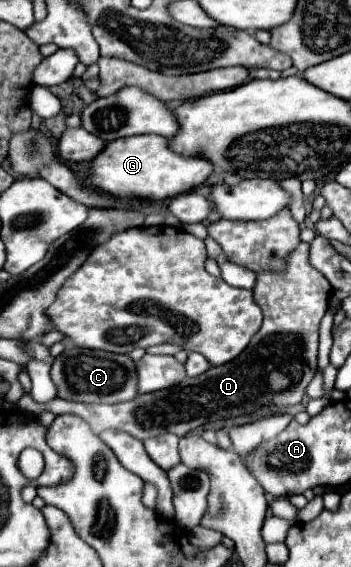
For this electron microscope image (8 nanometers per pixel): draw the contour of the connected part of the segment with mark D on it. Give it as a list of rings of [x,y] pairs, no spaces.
[[[301,242],[285,258],[283,272],[257,272],[253,298],[263,310],[263,326],[239,358],[223,366],[209,368],[201,376],[185,378],[181,384],[167,390],[139,394],[137,398],[119,404],[91,406],[55,398],[51,406],[39,406],[31,396],[23,396],[19,400],[19,408],[31,416],[37,416],[45,410],[53,414],[75,414],[83,418],[95,434],[105,430],[121,430],[145,442],[165,432],[183,438],[209,422],[253,414],[261,406],[277,406],[281,410],[299,404],[305,396],[305,388],[317,374],[319,322],[331,296],[331,284],[323,278],[323,274],[309,266],[307,250],[309,244]]]

